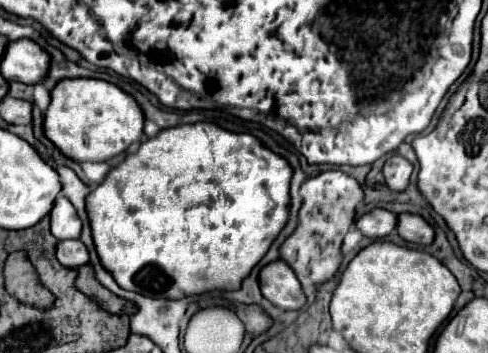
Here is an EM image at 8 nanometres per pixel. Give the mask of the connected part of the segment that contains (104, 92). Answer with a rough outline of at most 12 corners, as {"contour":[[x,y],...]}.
{"contour":[[62,79],[44,135],[74,161],[142,139],[138,103],[102,79]]}

